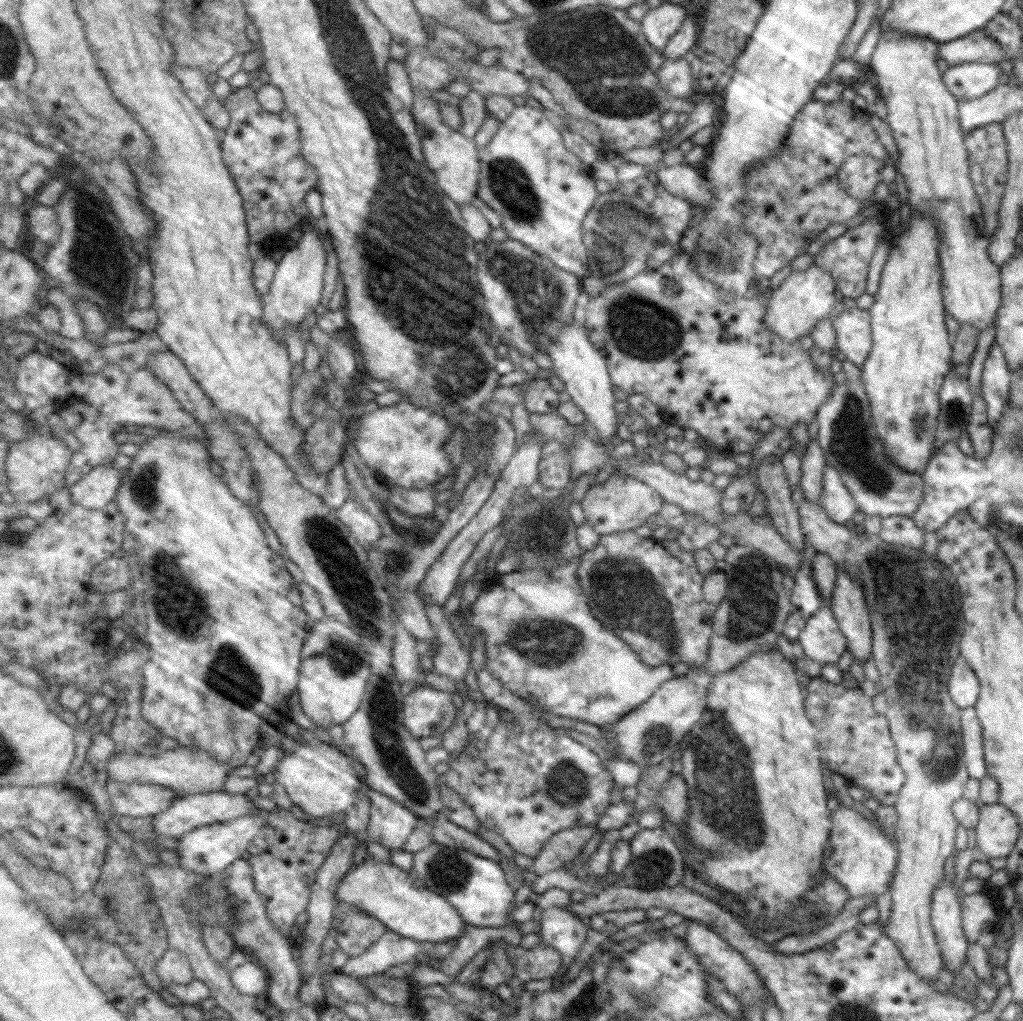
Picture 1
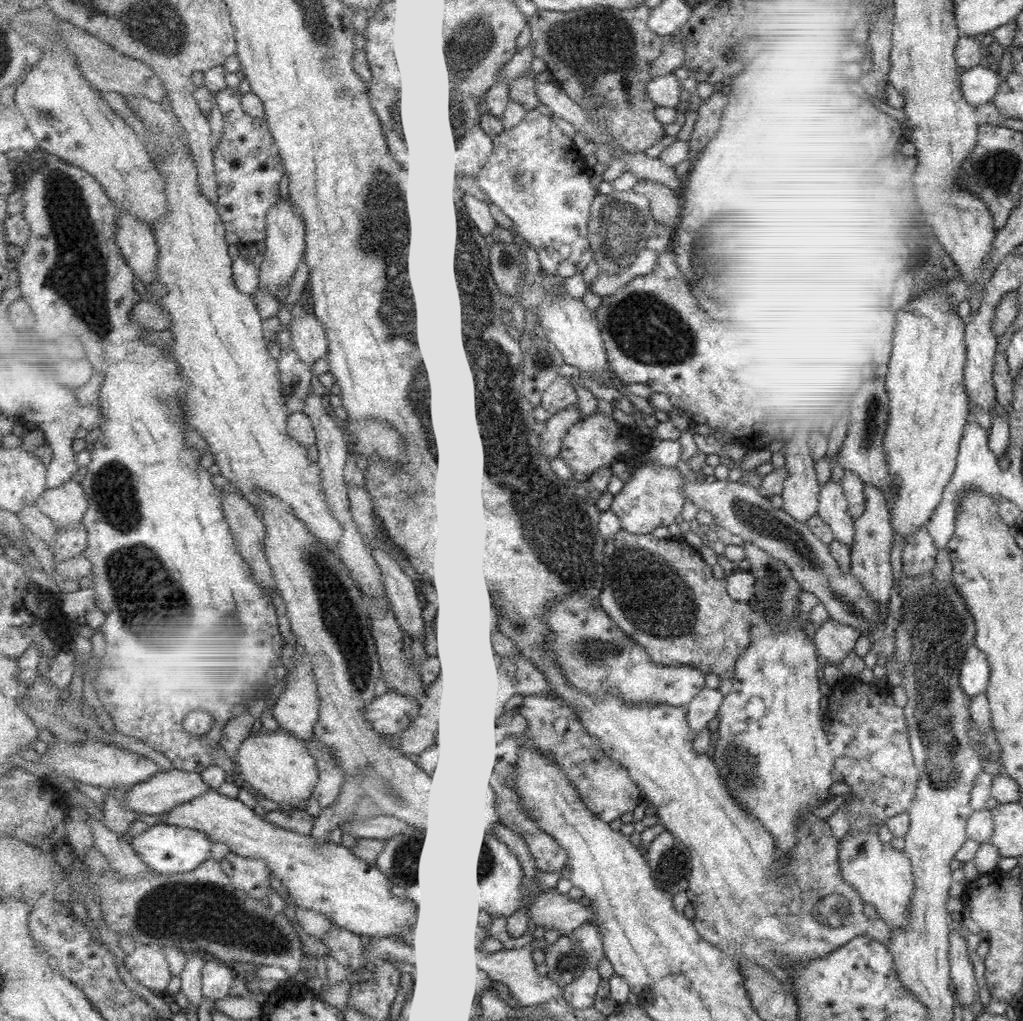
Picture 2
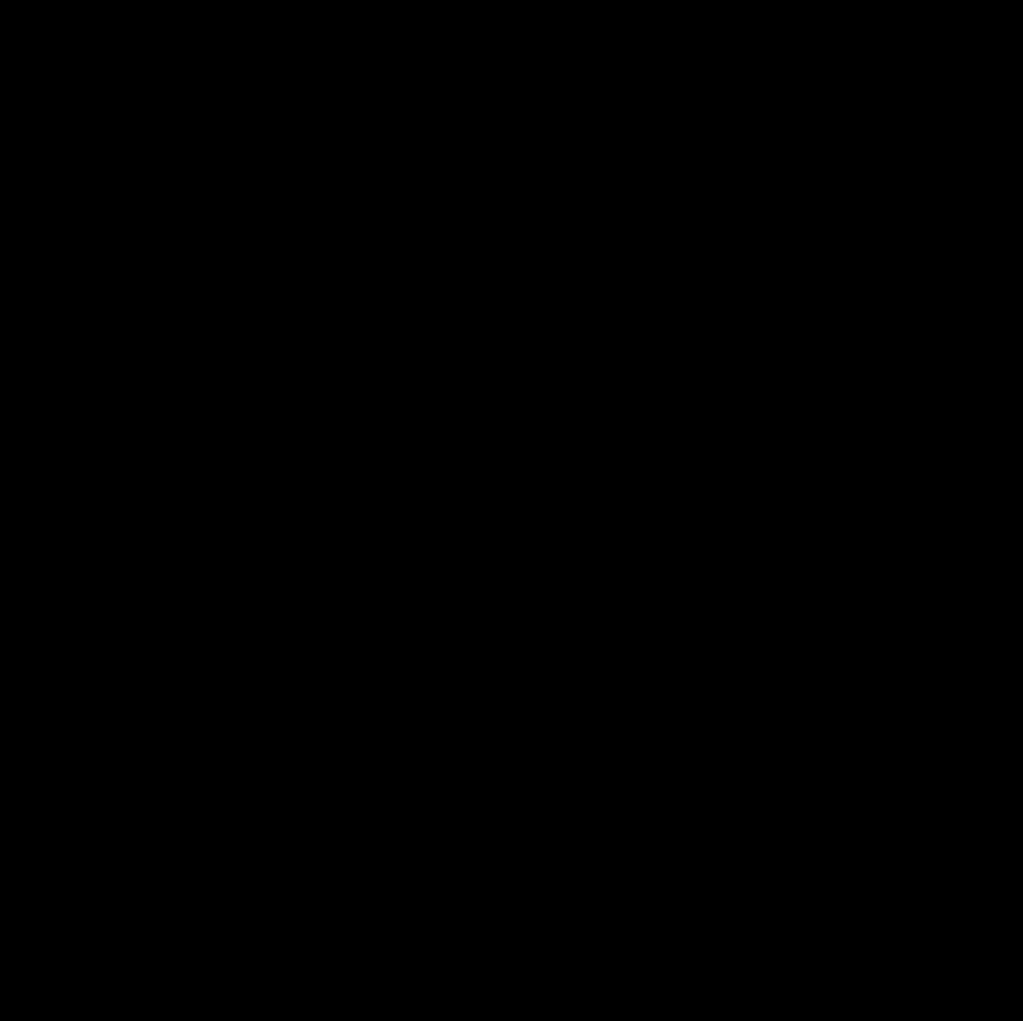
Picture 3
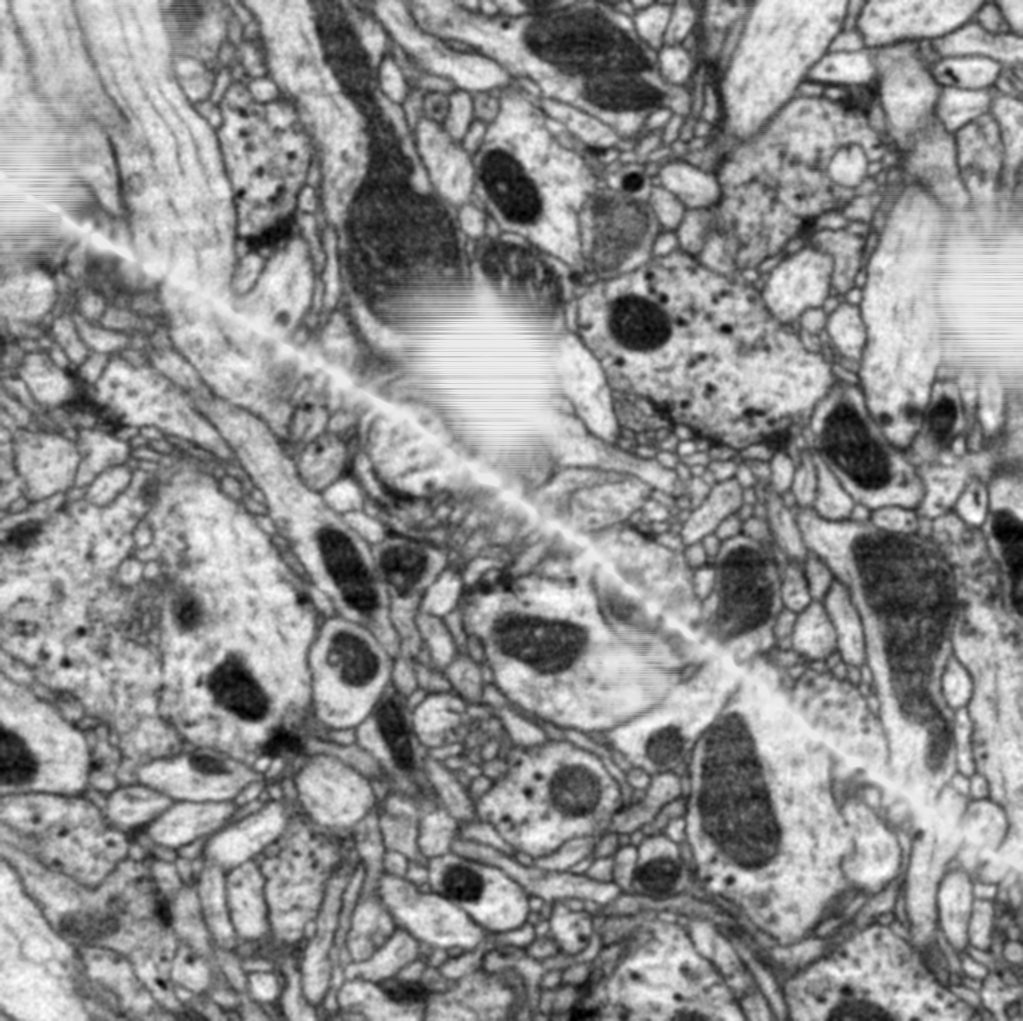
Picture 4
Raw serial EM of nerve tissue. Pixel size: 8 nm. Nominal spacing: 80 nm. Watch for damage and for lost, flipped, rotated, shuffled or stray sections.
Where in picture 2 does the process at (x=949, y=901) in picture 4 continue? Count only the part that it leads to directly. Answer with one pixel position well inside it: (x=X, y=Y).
(x=966, y=985)

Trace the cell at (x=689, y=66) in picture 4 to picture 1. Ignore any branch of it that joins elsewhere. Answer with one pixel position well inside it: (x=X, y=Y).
(x=676, y=77)

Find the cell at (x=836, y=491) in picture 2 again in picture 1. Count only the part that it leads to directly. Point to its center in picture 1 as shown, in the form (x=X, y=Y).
(x=917, y=620)

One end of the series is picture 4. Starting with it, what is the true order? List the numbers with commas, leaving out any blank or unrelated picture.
4, 1, 2

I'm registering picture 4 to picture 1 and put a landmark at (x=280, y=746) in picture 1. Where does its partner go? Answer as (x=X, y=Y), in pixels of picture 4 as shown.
(x=289, y=752)

